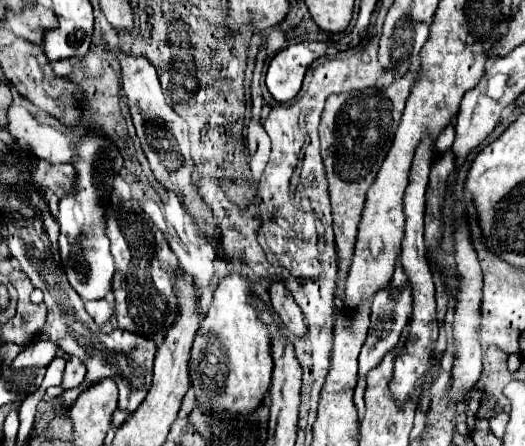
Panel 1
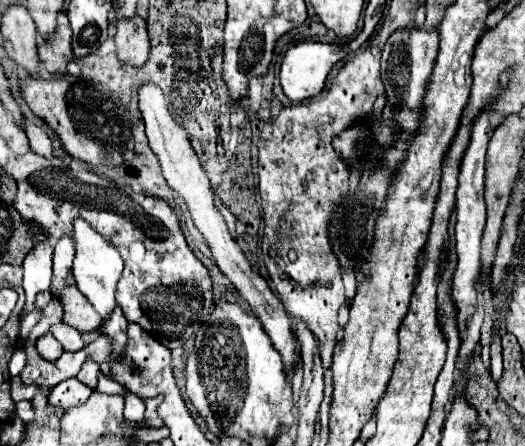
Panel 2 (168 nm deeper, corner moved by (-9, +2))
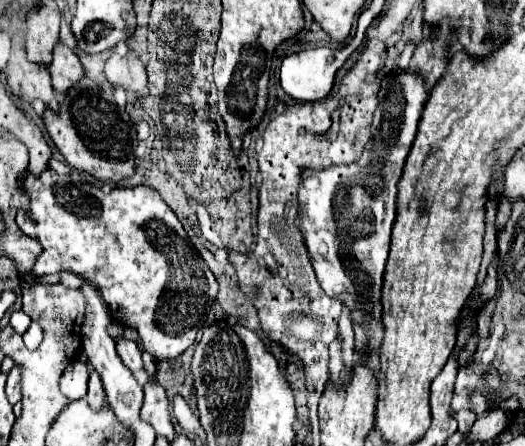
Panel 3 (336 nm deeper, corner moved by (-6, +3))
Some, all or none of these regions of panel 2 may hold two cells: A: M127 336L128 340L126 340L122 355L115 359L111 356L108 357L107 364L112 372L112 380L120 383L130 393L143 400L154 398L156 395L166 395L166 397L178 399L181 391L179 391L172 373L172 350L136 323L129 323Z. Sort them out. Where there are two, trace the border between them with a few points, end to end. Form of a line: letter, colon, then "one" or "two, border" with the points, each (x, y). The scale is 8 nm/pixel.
A: one

